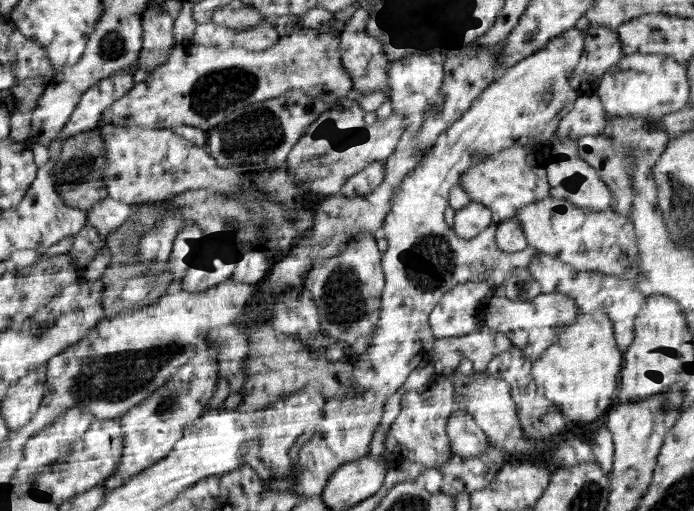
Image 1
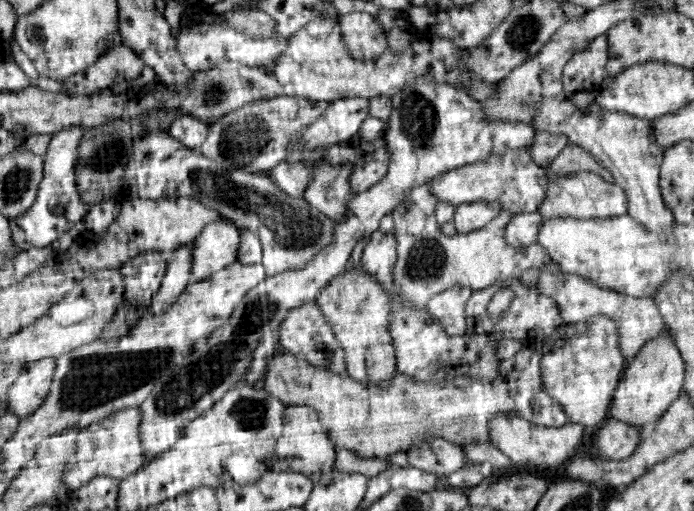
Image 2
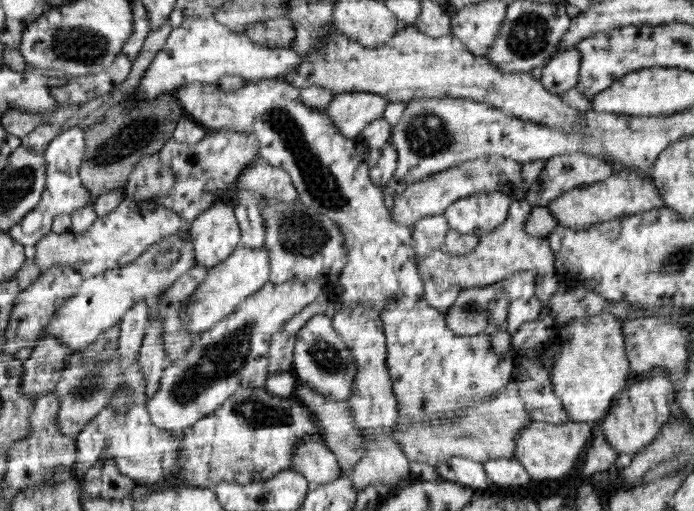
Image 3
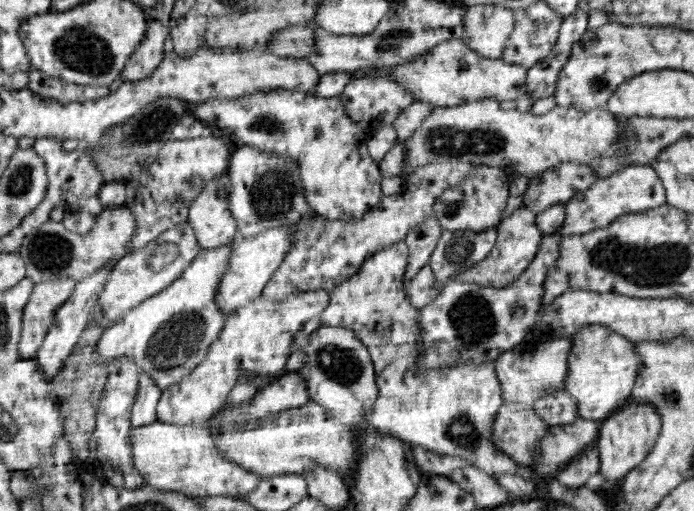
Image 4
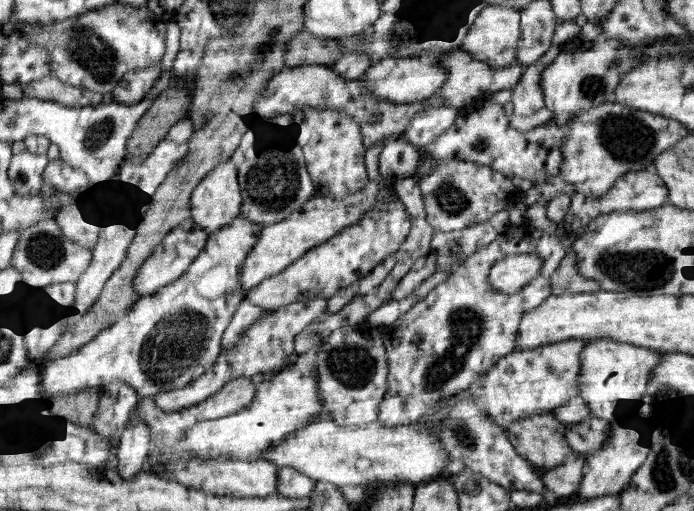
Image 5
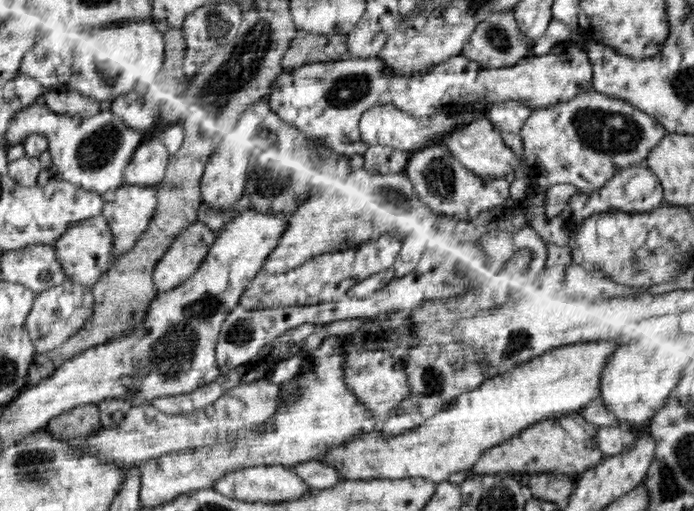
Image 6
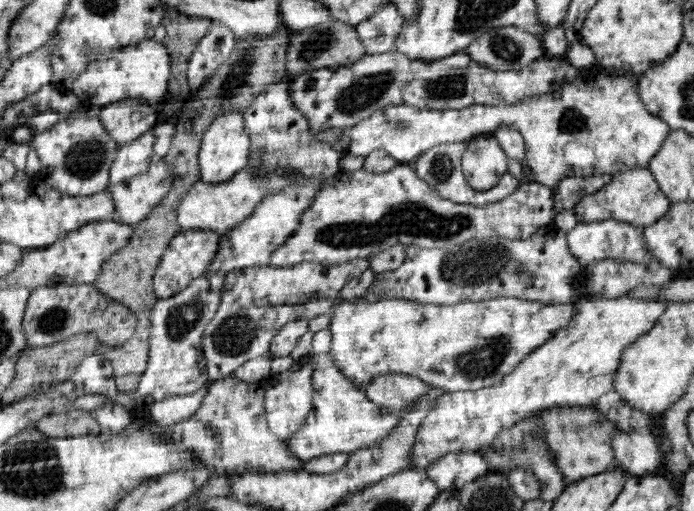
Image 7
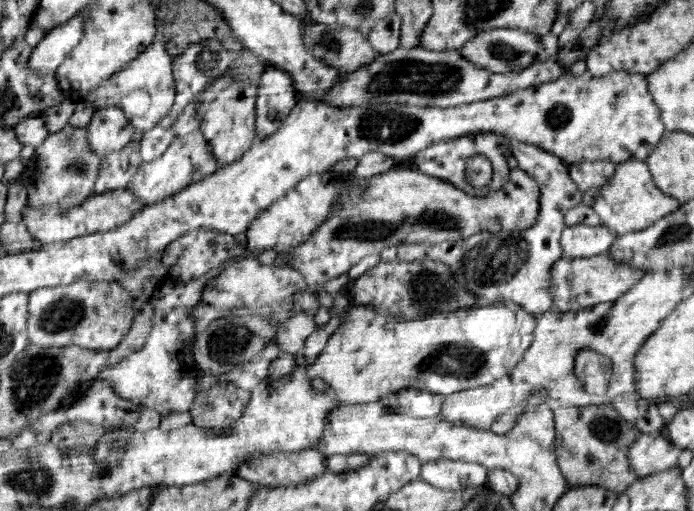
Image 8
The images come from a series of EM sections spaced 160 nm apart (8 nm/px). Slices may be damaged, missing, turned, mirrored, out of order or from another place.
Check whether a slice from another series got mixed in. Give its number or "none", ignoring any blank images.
none

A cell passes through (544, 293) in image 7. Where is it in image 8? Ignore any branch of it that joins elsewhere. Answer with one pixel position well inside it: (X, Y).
(516, 266)

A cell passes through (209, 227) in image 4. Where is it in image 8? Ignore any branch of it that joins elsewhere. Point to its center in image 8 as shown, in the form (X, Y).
(230, 123)

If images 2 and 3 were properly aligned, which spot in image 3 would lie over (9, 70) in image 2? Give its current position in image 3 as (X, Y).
(9, 70)

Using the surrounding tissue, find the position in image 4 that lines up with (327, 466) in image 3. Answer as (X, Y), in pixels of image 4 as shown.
(327, 466)

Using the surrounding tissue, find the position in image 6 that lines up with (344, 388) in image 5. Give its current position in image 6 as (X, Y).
(349, 391)

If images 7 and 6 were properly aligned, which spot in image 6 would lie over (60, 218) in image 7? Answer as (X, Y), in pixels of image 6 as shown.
(65, 221)

